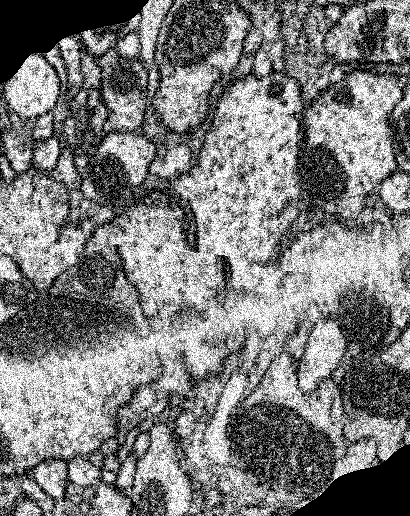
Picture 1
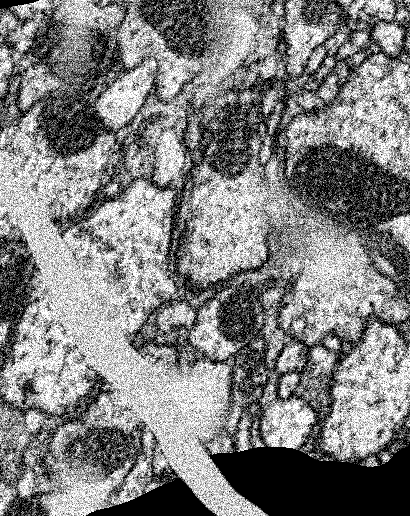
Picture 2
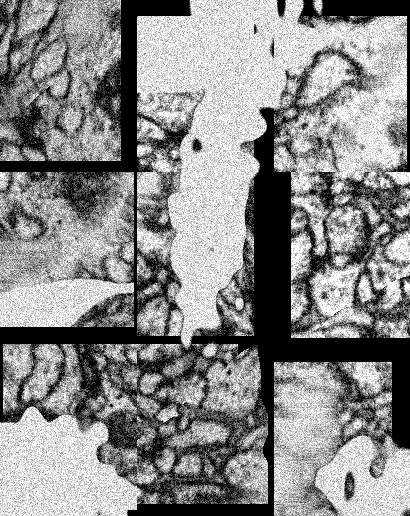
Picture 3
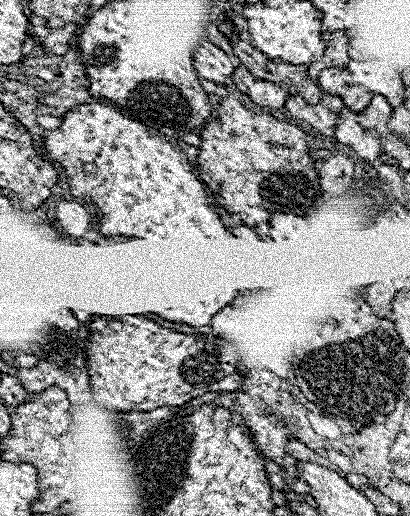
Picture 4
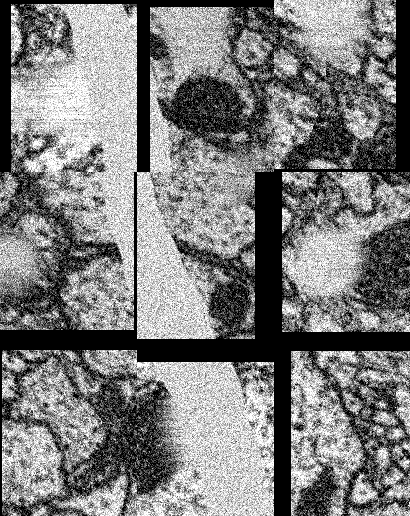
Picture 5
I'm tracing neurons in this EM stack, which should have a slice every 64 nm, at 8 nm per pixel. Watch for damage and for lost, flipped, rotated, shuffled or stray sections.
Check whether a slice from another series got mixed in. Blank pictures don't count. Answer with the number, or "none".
3

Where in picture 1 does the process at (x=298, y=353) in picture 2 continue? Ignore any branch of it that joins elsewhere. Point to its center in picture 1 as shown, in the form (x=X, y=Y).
(x=46, y=153)

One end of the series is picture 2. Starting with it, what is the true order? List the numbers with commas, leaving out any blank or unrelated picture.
2, 1, 4, 5

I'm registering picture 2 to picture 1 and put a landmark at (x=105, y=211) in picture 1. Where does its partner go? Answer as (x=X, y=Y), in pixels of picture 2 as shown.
(x=245, y=290)

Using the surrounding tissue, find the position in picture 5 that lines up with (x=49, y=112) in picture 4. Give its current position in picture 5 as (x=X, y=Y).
(x=32, y=126)

